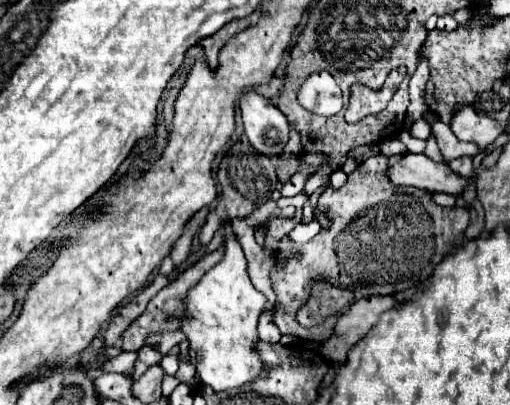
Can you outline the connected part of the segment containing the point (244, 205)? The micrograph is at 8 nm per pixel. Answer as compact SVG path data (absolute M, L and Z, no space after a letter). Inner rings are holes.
M236 142L224 154L216 178L220 182L222 200L220 200L220 204L214 210L210 210L210 214L206 218L206 224L200 230L200 242L202 242L202 246L208 246L210 244L214 232L222 226L222 222L226 218L230 218L230 220L234 220L234 218L248 218L264 200L270 198L272 190L278 184L278 178L276 178L276 170L274 170L272 160L270 158L264 158L256 150L252 150L250 144L246 144L246 142Z

